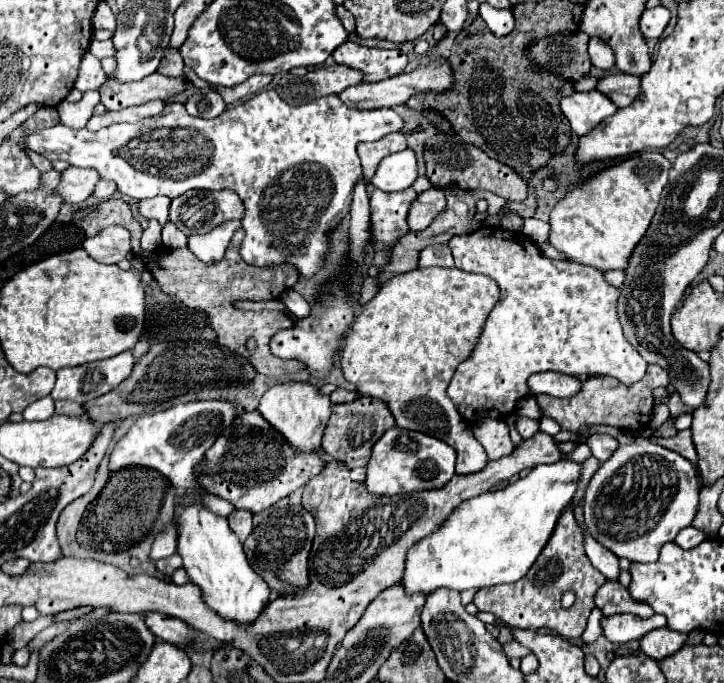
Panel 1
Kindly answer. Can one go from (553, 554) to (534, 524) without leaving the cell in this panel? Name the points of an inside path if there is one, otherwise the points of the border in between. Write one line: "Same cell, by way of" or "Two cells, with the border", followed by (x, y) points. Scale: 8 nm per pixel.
Two cells, with the border (531, 570), (535, 566), (536, 559), (539, 558), (544, 547), (547, 546), (548, 541), (551, 539), (556, 523), (559, 522), (561, 515)

